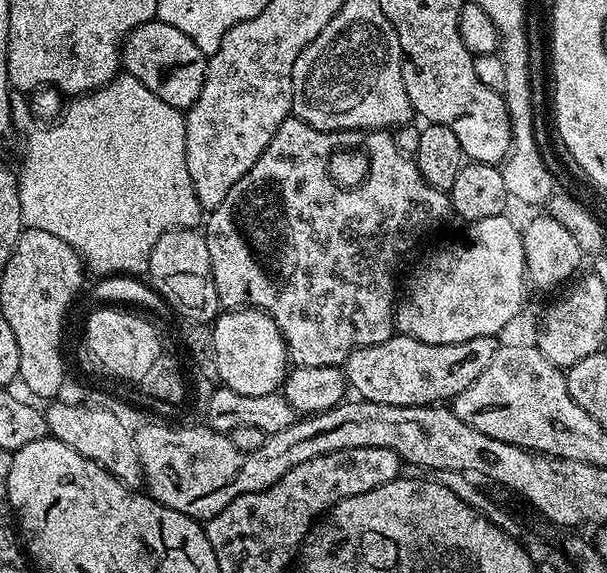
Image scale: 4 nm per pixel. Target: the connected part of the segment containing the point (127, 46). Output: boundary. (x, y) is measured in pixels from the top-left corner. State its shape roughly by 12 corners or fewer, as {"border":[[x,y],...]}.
{"border":[[156,17],[125,36],[124,74],[188,109],[207,57]]}

